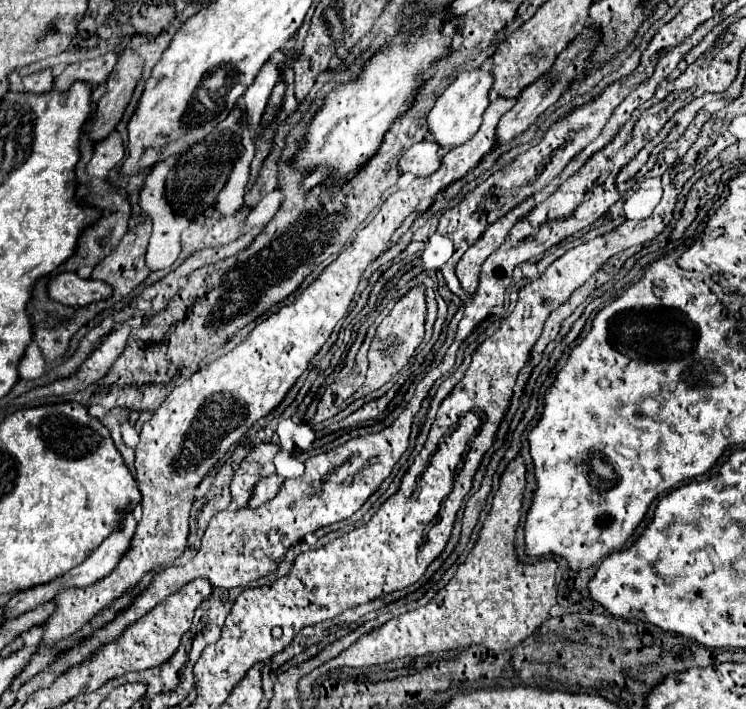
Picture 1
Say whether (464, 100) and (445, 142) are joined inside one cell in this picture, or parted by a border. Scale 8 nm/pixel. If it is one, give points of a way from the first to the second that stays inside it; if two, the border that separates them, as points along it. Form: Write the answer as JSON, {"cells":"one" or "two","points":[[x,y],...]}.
{"cells":"one","points":[[445,137]]}

